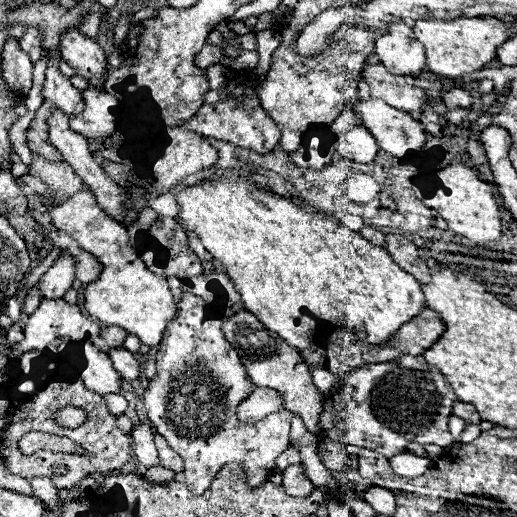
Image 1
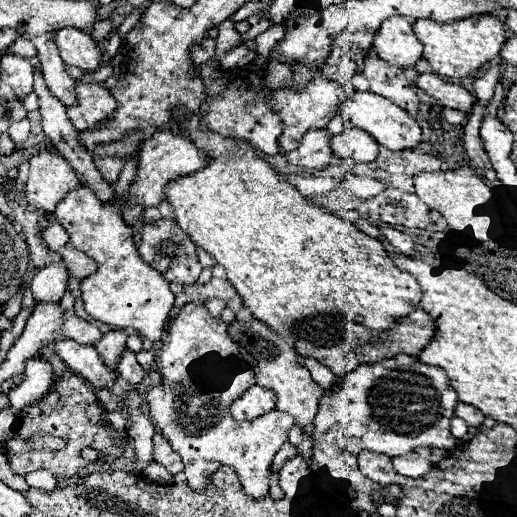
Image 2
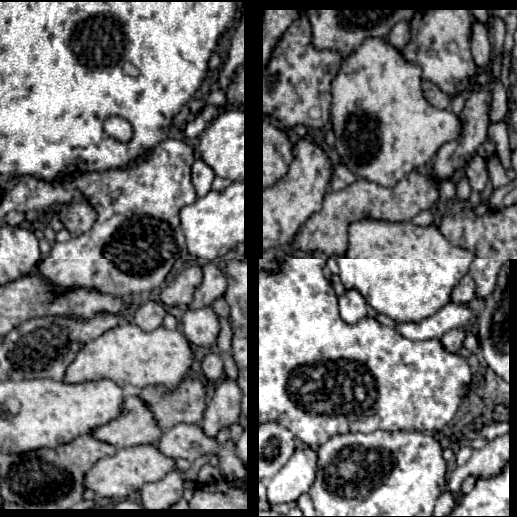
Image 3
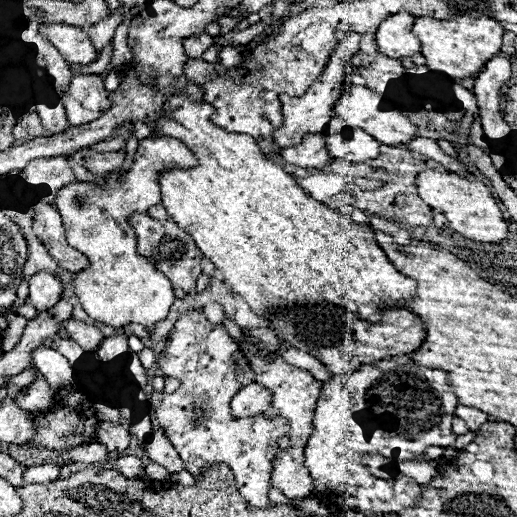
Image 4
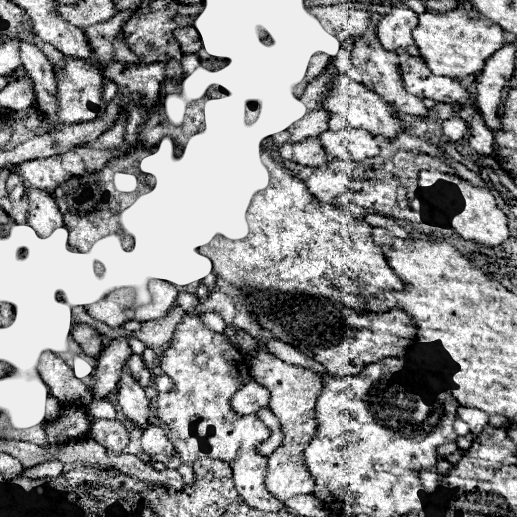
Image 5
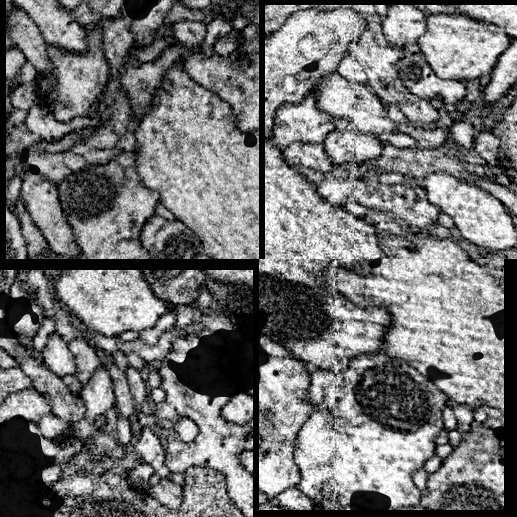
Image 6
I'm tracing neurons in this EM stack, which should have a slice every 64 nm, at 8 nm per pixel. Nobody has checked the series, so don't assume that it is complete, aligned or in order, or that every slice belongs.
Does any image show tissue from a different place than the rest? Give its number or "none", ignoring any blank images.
3

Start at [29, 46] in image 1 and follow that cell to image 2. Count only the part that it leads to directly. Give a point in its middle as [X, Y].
[23, 48]

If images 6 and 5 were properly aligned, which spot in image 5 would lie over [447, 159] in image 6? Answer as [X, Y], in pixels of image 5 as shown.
[441, 155]

